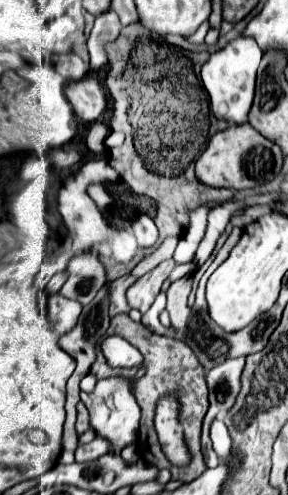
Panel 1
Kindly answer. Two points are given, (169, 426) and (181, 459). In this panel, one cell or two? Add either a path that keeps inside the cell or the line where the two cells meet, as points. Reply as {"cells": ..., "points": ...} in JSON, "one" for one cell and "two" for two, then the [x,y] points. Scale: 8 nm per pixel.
{"cells":"one","points":[[174,443]]}

